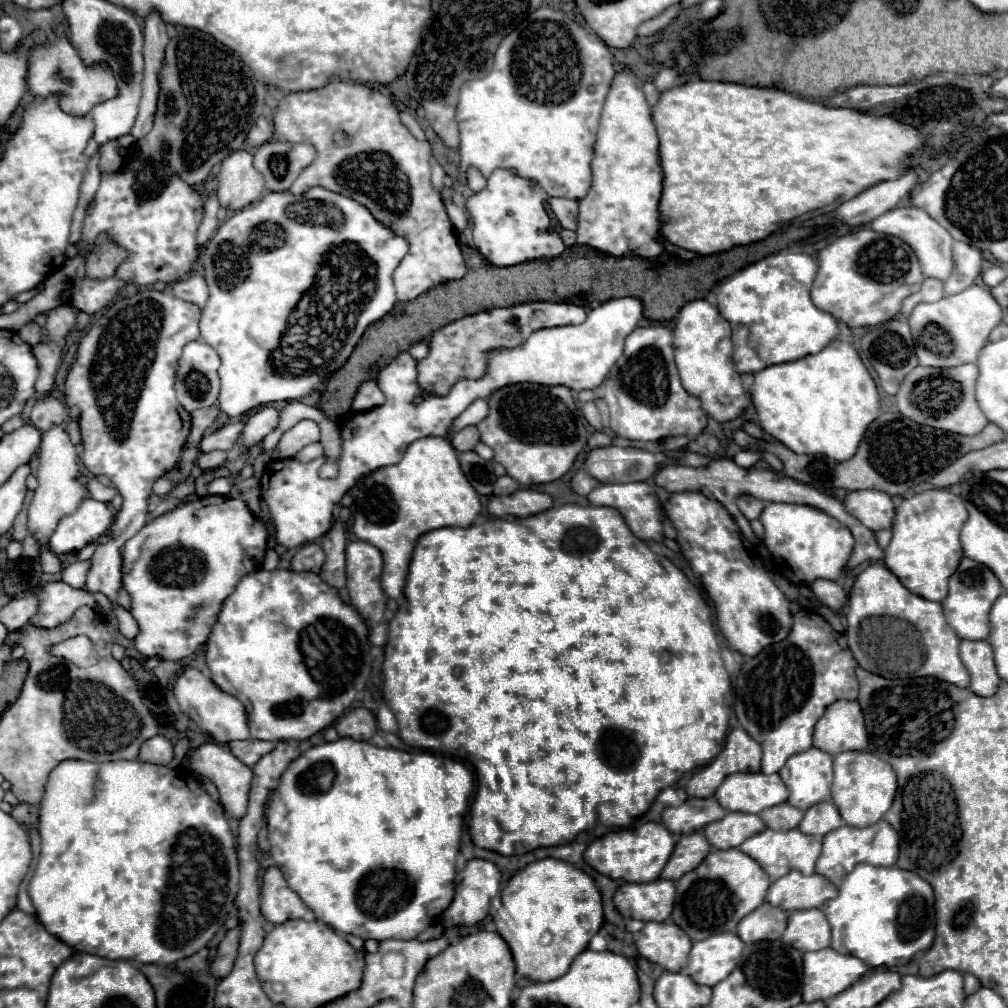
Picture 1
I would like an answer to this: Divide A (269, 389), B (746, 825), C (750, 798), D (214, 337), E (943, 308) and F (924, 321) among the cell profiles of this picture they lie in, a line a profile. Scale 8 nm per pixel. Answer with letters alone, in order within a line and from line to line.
A D
B
C
E F

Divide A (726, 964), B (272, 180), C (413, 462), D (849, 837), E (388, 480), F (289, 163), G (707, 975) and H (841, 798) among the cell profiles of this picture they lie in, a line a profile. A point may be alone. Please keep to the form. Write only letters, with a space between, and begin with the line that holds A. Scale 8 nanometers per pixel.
A G
B F
C E
D
H

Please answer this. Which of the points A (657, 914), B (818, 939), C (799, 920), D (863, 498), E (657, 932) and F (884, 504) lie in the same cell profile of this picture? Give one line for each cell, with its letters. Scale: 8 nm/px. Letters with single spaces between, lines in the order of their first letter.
A
B C
D F
E

